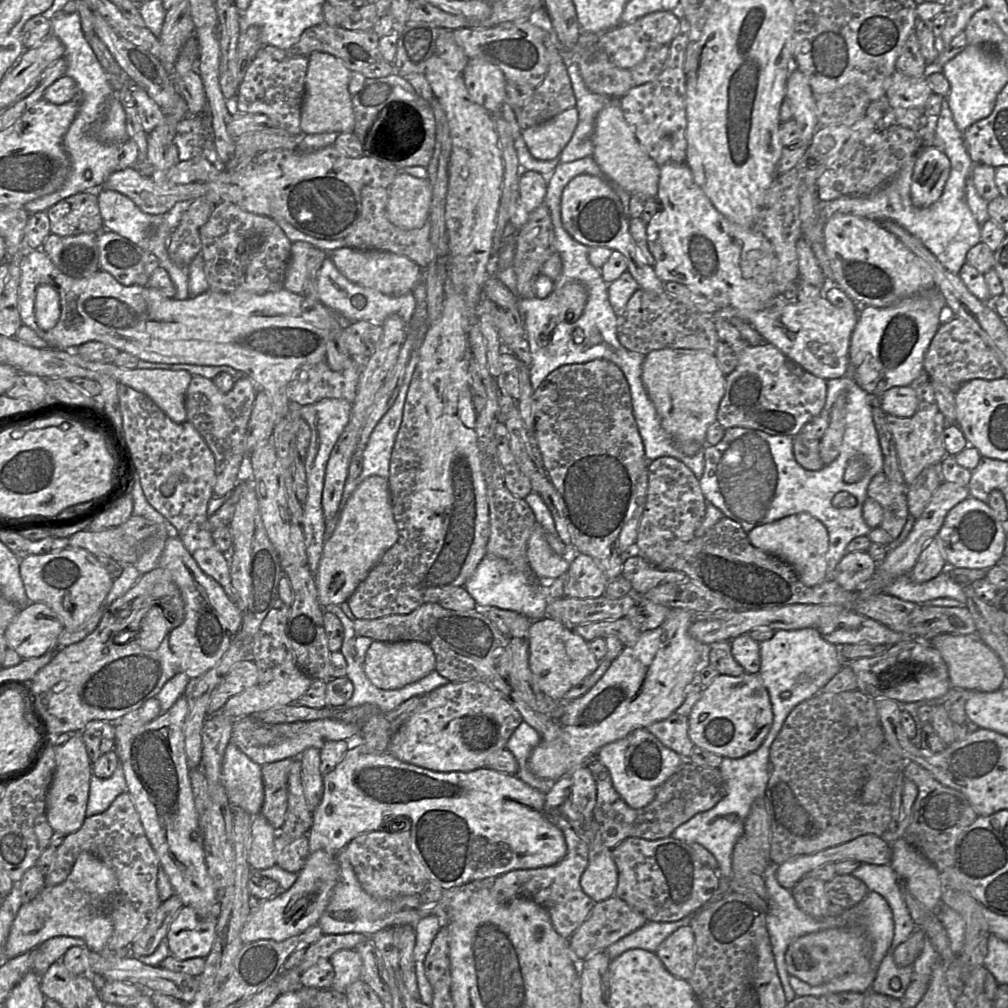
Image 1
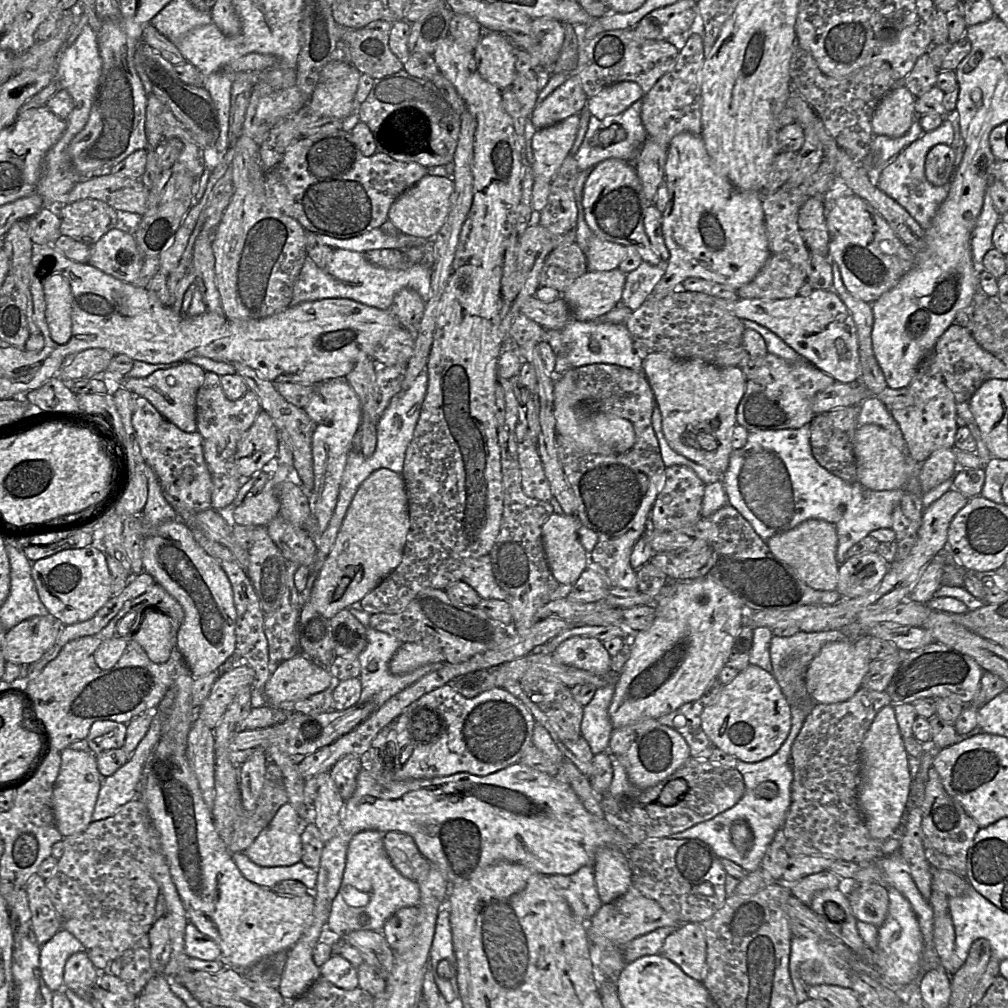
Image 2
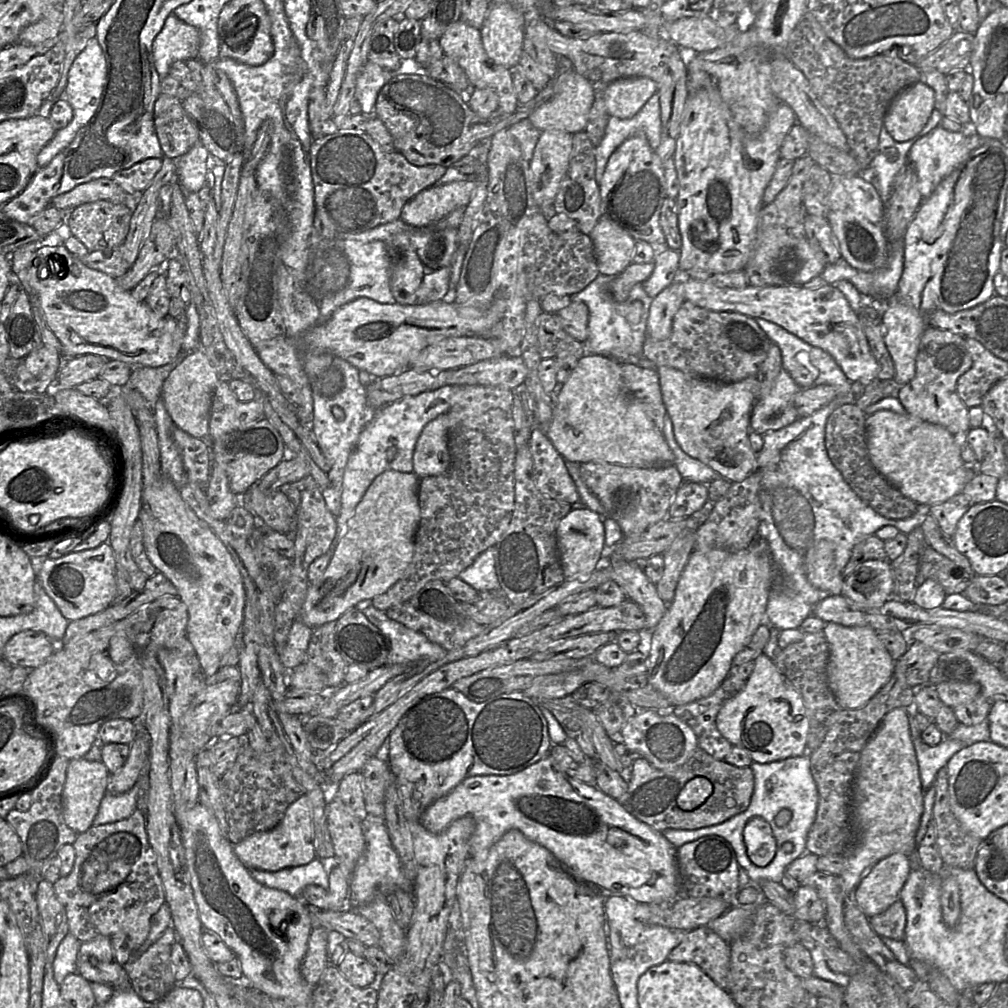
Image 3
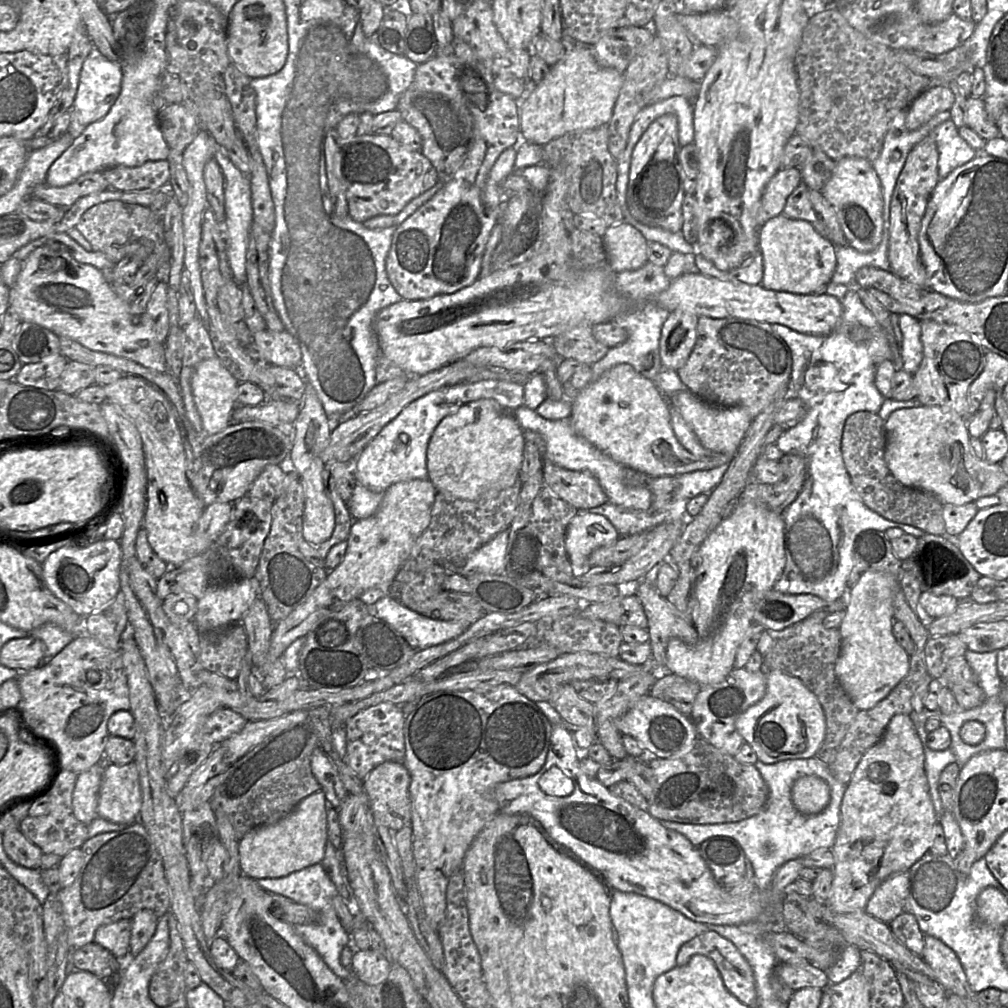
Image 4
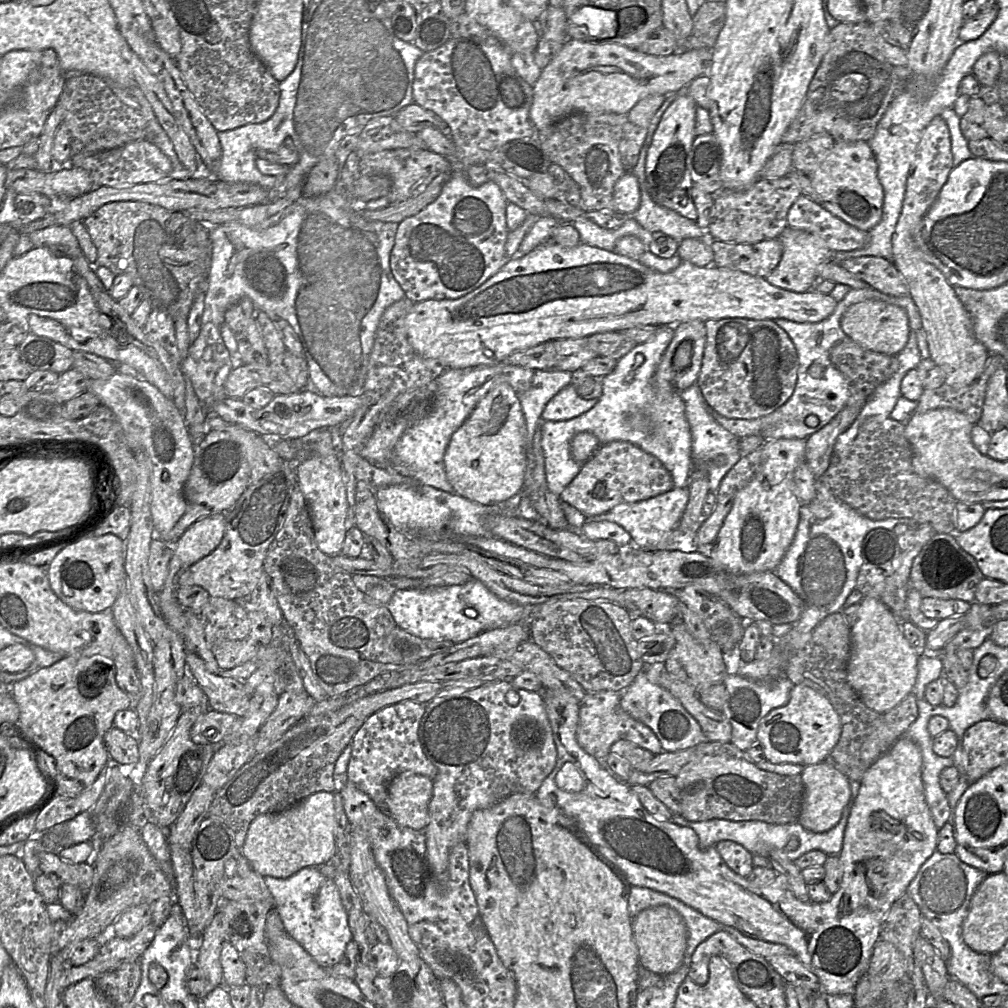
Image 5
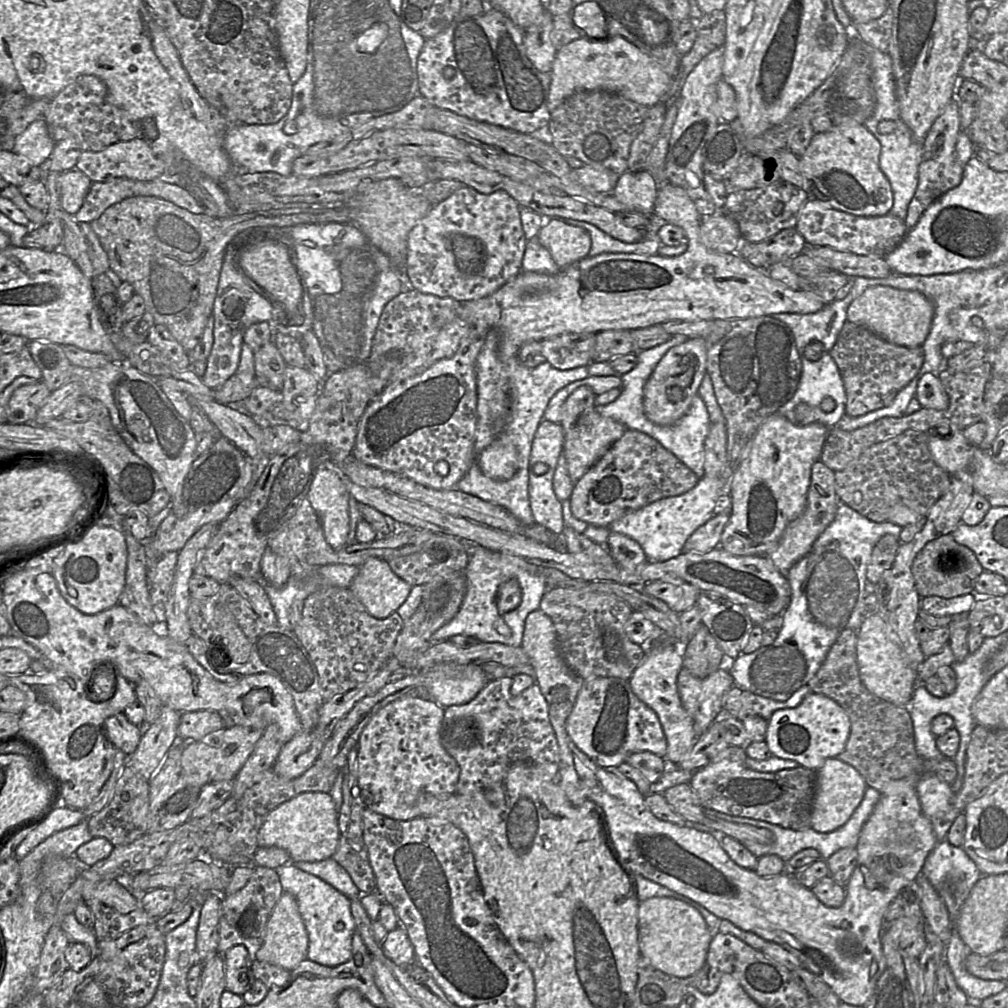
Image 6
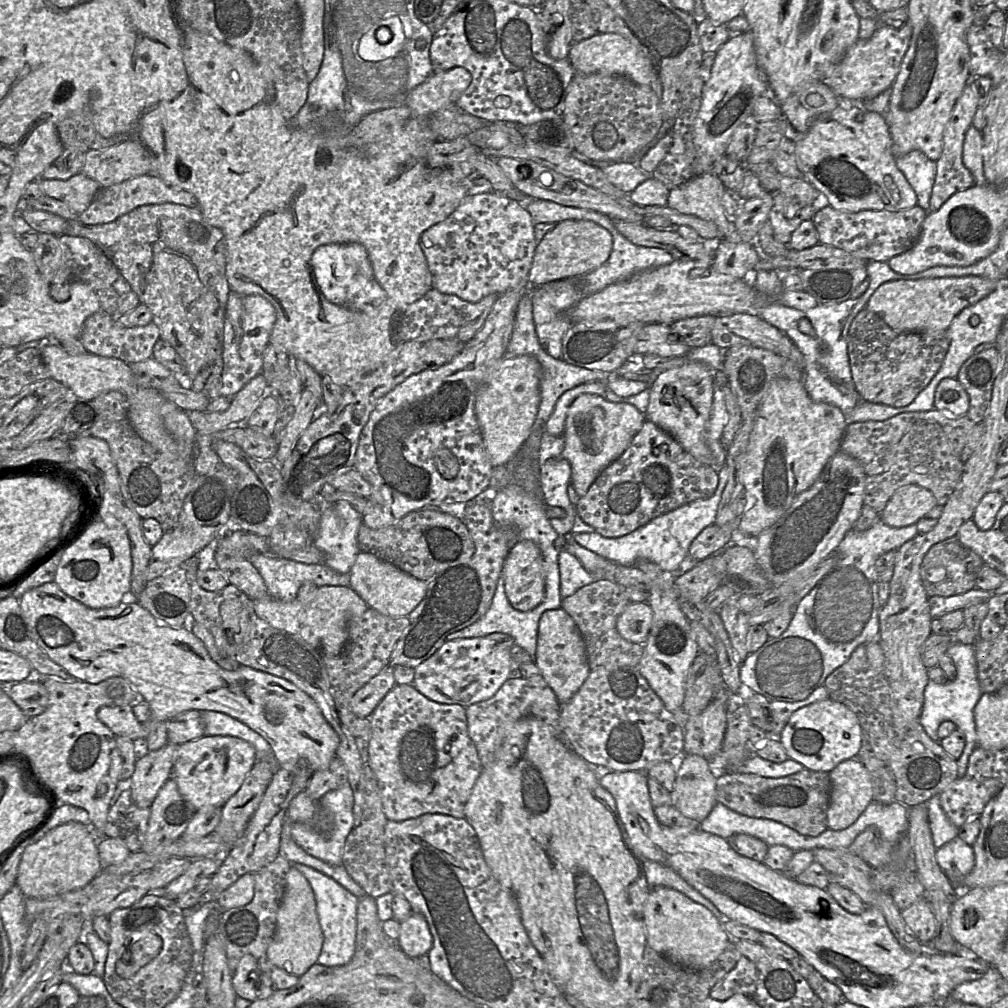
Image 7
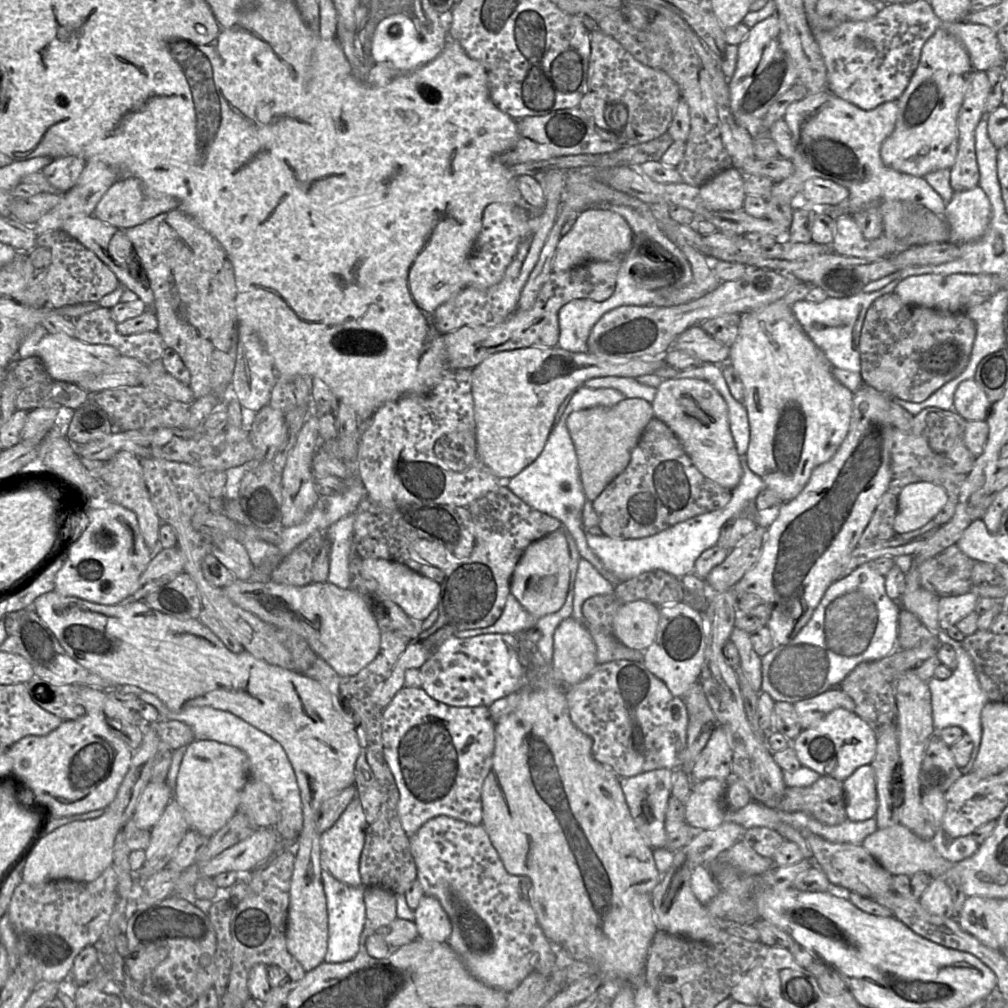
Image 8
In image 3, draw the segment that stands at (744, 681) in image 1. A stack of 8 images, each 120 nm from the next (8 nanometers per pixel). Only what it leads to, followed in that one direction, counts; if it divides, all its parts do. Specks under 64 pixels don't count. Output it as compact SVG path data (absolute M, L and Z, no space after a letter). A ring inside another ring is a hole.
M761 653L754 662L754 670L746 680L745 688L720 709L716 718L719 732L733 747L745 750L756 763L770 763L805 755L810 725L801 694L780 672L774 661L764 653Z

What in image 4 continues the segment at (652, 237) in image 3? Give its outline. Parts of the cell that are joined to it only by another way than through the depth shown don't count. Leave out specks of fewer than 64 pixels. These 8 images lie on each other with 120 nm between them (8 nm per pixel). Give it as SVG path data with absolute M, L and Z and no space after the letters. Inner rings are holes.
M664 114L649 125L631 154L626 205L638 222L678 232L683 226L682 204L686 196L685 173L679 161L681 146L678 138L678 119Z

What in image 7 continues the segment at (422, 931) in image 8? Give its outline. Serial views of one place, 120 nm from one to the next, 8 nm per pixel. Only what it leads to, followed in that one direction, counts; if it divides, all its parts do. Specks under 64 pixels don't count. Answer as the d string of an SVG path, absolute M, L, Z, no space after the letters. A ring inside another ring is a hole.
M411 913L401 923L396 942L409 957L426 956L432 947L433 940L425 918L419 913Z

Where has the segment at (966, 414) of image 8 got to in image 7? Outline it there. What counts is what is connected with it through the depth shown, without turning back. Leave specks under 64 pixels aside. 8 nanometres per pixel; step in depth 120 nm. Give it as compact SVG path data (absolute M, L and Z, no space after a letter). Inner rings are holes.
M944 378L935 389L934 407L962 416L969 409L969 397L959 381L954 378Z

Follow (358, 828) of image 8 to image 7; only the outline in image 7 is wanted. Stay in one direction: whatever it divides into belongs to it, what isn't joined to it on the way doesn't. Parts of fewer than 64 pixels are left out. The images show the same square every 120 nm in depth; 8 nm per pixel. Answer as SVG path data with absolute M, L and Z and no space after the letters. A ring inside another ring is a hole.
M349 784L329 791L321 800L317 819L307 823L292 823L291 836L309 855L331 865L342 865L346 839L354 828L354 796Z

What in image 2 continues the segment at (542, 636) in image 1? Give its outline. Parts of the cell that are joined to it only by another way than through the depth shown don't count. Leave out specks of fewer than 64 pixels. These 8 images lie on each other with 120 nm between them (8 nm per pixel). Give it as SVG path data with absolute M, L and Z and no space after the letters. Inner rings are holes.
M570 637L557 647L552 656L563 664L593 673L611 669L612 656L603 642L595 638Z

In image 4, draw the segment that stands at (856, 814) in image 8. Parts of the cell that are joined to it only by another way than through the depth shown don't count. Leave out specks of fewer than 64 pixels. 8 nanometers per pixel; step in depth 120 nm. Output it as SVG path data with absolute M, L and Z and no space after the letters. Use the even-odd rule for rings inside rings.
M817 776L800 777L792 787L792 802L805 815L821 813L828 806L830 798L829 785Z

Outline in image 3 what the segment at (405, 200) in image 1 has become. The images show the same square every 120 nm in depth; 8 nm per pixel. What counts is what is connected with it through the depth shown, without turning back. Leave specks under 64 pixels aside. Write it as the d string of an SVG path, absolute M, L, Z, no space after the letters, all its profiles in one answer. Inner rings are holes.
M460 180L430 186L405 203L400 219L411 226L422 227L442 220L451 212L466 206L478 185L476 180Z

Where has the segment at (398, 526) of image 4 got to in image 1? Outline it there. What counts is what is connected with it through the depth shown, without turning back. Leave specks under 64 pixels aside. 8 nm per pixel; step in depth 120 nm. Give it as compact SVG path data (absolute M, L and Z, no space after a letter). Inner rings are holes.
M372 475L357 486L332 535L325 541L315 573L318 601L322 608L347 602L369 571L398 539L388 478Z

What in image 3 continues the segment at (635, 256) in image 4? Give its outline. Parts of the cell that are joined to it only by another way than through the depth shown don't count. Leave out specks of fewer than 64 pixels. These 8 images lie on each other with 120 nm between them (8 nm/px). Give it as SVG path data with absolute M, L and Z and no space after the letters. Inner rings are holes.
M601 219L589 236L601 275L618 275L633 263L637 241L619 226Z

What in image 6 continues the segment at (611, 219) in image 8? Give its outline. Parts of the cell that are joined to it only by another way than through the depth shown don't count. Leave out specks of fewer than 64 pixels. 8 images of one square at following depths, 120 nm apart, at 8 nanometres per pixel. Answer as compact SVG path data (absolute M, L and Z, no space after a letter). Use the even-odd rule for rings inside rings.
M549 219L538 234L554 263L564 269L590 255L591 237L583 228L562 219Z

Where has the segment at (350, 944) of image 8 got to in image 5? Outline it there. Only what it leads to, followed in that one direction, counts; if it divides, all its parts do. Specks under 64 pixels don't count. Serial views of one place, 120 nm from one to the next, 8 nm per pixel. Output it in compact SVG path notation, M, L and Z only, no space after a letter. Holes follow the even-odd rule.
M318 867L303 868L289 878L264 877L271 891L275 910L279 913L286 932L322 967L339 963L347 944L352 940L346 909L333 882Z

